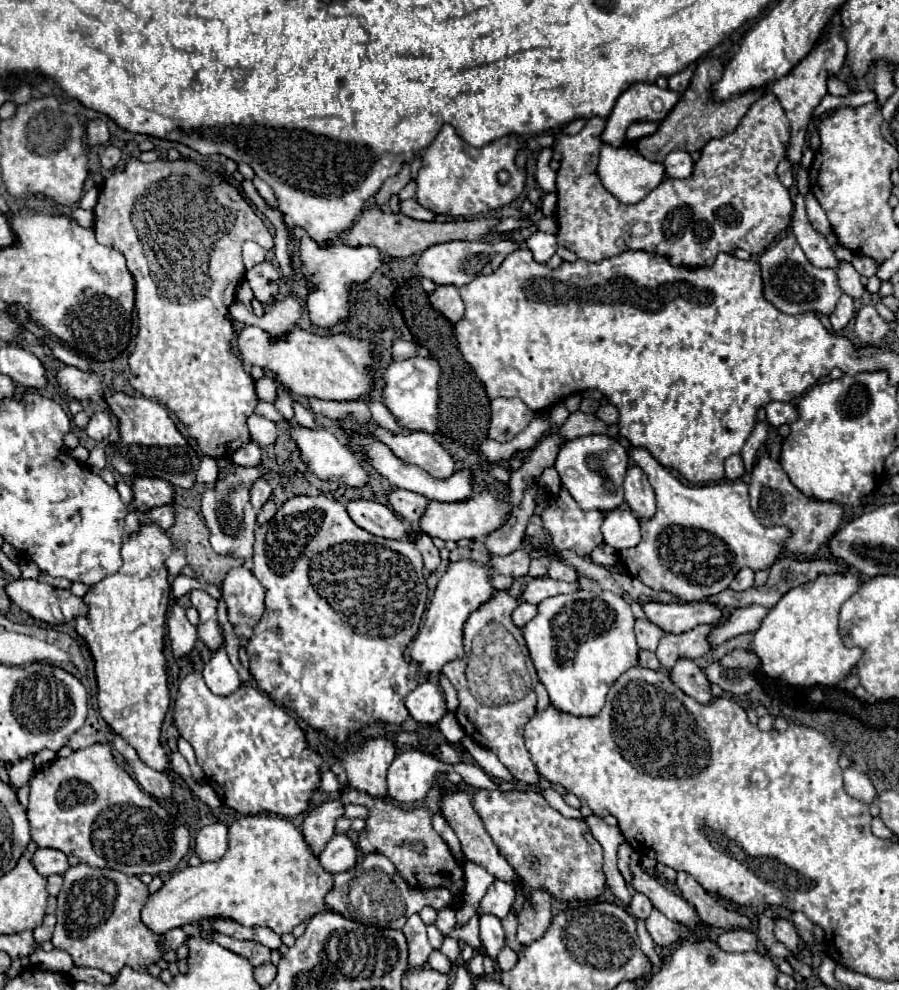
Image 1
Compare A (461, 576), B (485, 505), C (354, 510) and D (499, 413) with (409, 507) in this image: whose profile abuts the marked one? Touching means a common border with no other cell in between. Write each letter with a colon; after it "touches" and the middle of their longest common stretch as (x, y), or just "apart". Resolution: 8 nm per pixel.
A: apart
B: touches (423, 513)
C: touches (398, 514)
D: apart

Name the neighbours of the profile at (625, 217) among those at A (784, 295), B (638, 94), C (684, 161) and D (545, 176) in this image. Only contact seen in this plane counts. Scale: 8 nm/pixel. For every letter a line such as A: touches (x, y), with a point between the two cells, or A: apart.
A: touches (772, 242)
B: touches (602, 131)
C: touches (682, 178)
D: touches (555, 183)

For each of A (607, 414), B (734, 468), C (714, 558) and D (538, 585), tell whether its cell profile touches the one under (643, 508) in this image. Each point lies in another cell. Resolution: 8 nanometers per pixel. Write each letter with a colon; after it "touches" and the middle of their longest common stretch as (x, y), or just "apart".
A: apart
B: apart
C: touches (651, 490)
D: apart

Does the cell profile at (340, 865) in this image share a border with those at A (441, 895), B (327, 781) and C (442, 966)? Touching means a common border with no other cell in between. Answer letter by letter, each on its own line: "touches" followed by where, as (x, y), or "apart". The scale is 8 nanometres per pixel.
A: touches (345, 871)
B: apart
C: apart

